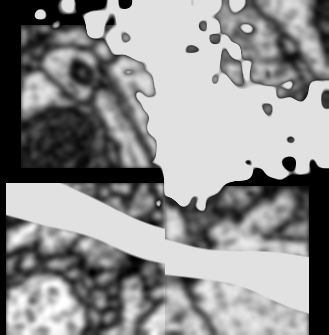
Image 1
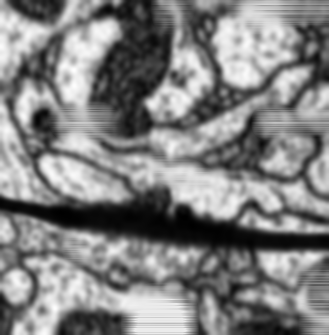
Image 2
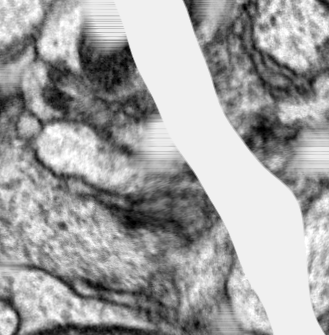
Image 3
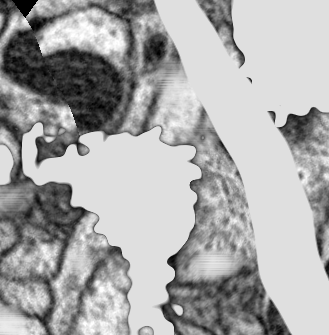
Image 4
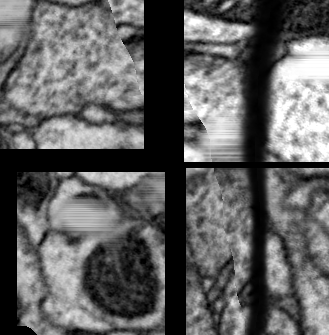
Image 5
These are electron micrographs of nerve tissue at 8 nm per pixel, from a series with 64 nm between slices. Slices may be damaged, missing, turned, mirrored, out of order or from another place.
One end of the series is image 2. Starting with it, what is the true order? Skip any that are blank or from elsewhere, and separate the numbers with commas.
2, 4, 1, 3, 5

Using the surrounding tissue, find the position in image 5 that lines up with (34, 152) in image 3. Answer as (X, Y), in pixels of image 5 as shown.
(37, 124)

